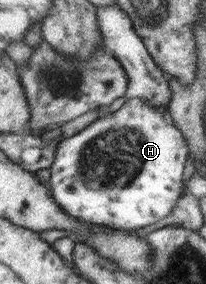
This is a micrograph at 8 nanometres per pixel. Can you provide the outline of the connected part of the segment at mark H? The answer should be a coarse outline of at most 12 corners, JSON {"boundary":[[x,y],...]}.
{"boundary":[[127,99],[56,148],[83,222],[133,231],[185,191],[169,110]]}

